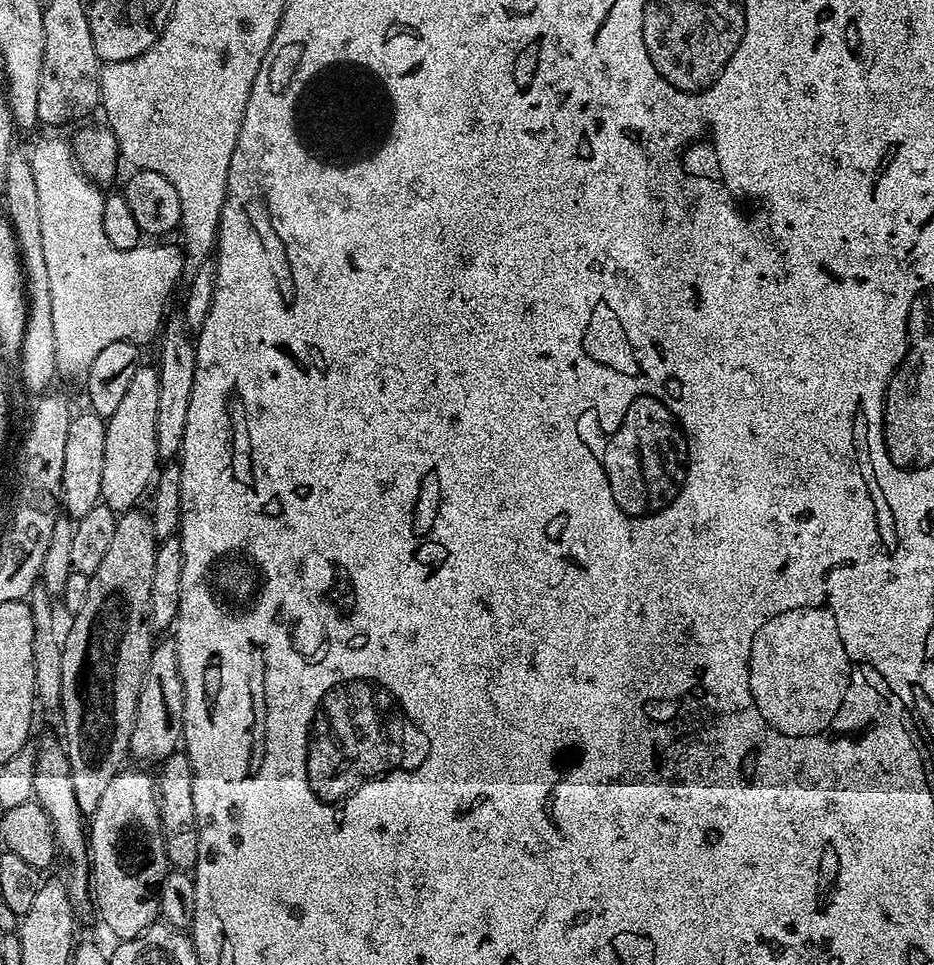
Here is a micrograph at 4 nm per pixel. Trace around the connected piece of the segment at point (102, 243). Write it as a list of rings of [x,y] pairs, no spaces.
[[[44,140],[36,149],[31,149],[31,161],[34,172],[35,185],[38,188],[39,201],[39,217],[42,218],[42,243],[43,253],[46,256],[46,267],[48,277],[50,277],[51,291],[51,309],[54,318],[54,337],[57,346],[57,373],[61,377],[76,376],[87,373],[88,367],[94,362],[94,358],[98,358],[98,354],[102,350],[106,350],[106,346],[110,346],[110,342],[118,342],[119,340],[129,340],[131,344],[137,346],[145,346],[157,339],[158,333],[161,331],[162,325],[166,319],[166,311],[164,307],[168,304],[168,295],[176,288],[176,283],[181,283],[184,274],[184,249],[172,244],[164,244],[168,242],[144,242],[139,248],[134,250],[116,250],[110,244],[110,238],[106,236],[106,229],[102,226],[102,208],[104,206],[105,193],[93,181],[89,180],[80,170],[76,157],[72,154],[71,143],[65,140]]]

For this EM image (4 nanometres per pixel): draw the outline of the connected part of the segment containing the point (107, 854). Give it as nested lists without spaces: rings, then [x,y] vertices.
[[[122,770],[102,793],[98,810],[90,817],[90,892],[100,907],[100,920],[116,935],[117,941],[132,940],[157,923],[160,914],[160,884],[169,872],[164,827],[160,821],[160,798],[156,780],[148,772]]]

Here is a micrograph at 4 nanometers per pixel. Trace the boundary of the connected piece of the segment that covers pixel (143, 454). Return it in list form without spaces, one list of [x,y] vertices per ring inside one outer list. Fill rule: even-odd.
[[[137,367],[126,395],[114,414],[107,417],[106,455],[102,457],[102,490],[100,499],[117,514],[133,511],[144,491],[157,478],[158,465],[158,384],[159,371],[155,367]]]

